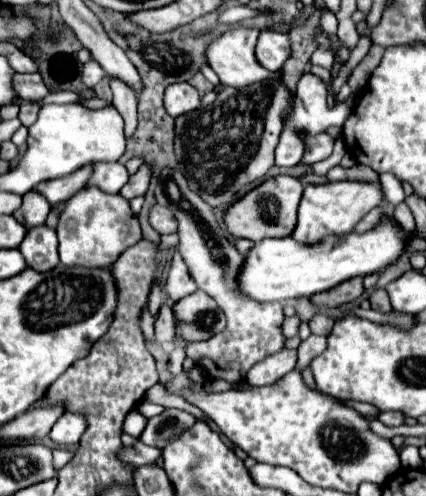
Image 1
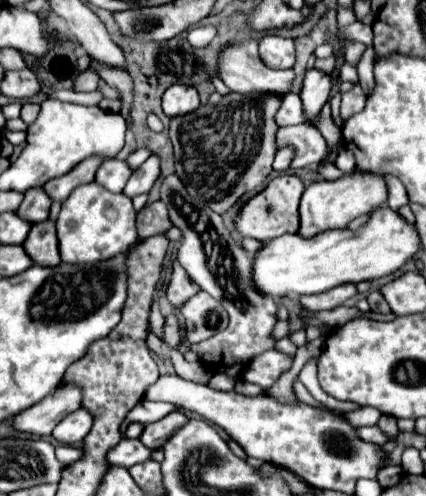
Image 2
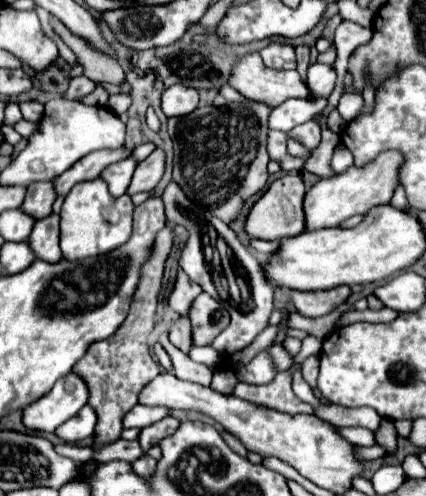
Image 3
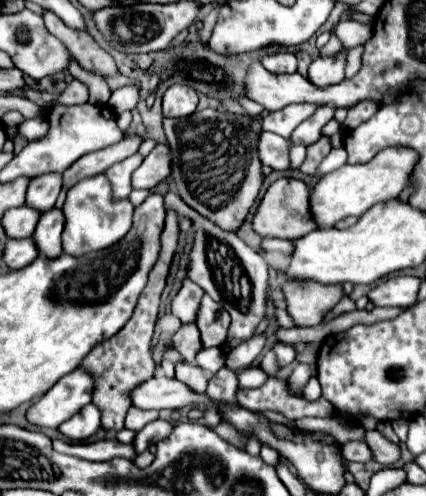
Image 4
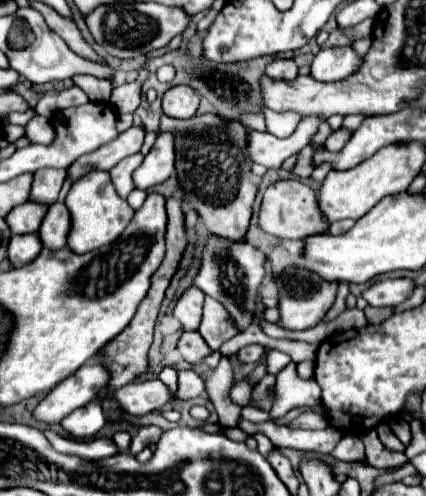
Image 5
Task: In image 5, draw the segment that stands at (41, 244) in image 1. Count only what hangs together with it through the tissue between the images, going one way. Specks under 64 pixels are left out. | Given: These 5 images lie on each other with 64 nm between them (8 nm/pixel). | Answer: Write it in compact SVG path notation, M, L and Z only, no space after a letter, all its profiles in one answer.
M54 202L46 214L46 220L38 230L42 244L50 250L60 250L68 242L68 232L70 232L70 212L66 204Z

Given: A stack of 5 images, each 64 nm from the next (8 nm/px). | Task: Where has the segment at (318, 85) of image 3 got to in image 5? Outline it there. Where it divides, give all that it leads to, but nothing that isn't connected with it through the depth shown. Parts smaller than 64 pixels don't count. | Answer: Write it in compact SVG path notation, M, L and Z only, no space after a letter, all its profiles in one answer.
M352 46L322 48L312 62L312 76L320 82L336 82L358 72L362 62Z

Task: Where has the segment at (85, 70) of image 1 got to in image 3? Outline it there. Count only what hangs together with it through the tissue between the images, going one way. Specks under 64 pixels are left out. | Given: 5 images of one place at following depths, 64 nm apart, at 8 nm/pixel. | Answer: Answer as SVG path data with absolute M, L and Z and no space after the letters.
M78 76L78 78L72 78L70 80L70 86L68 90L64 92L64 98L66 100L82 100L84 96L88 96L92 90L94 90L94 82L86 76Z

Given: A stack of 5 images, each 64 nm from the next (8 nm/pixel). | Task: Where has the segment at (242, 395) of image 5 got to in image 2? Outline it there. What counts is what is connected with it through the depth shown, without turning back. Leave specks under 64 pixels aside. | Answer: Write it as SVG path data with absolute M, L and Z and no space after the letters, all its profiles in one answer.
M266 350L248 362L248 366L242 370L242 378L262 388L270 388L278 380L278 376L288 370L290 364L290 356L276 350Z

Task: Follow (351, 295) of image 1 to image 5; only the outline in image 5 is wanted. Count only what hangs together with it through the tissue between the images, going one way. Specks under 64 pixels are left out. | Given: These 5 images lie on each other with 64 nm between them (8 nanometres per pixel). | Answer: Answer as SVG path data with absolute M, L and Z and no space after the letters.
M286 268L278 276L274 276L278 284L278 326L284 330L306 330L322 322L330 306L334 304L336 298L336 288L338 282L326 282L322 280L316 272L306 270L306 268Z

